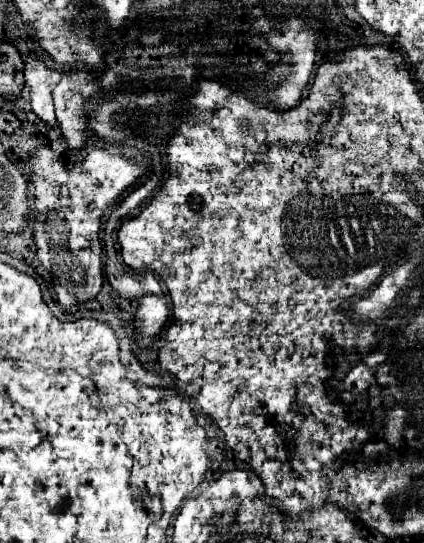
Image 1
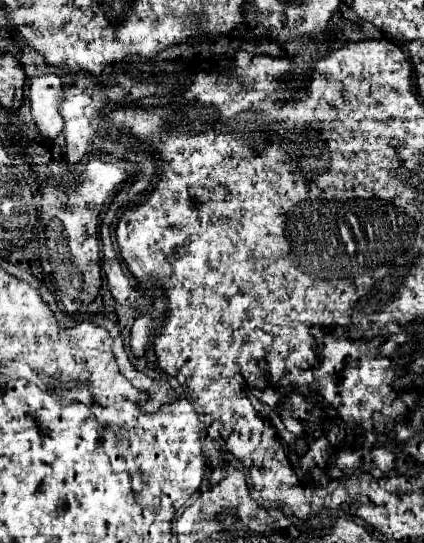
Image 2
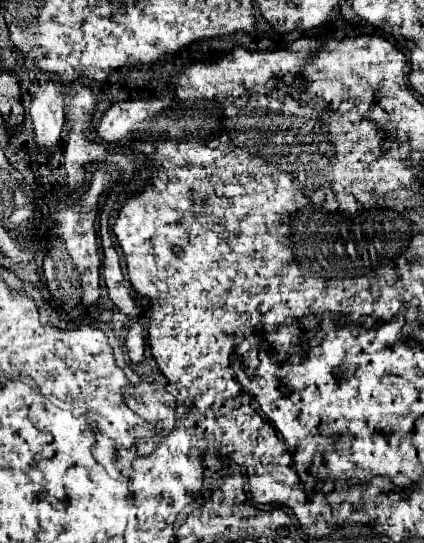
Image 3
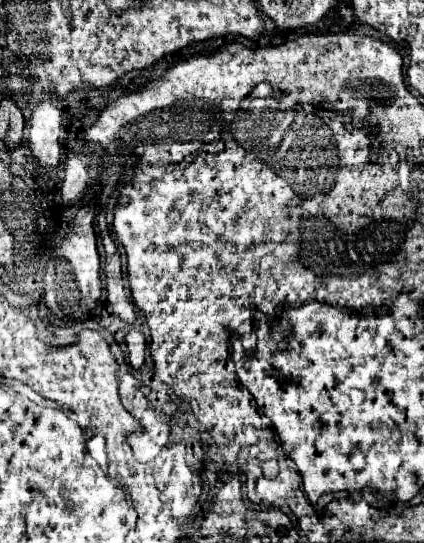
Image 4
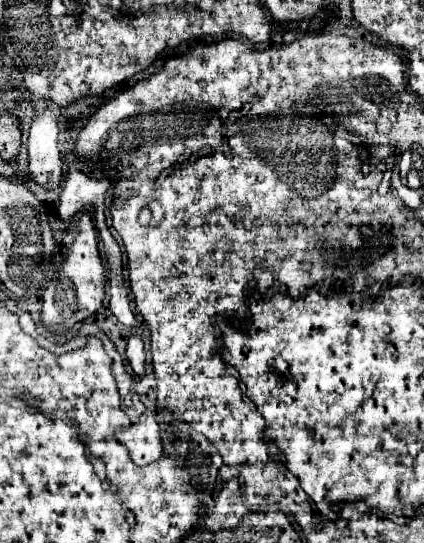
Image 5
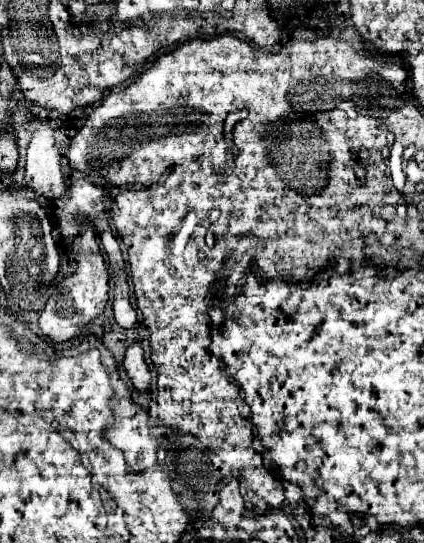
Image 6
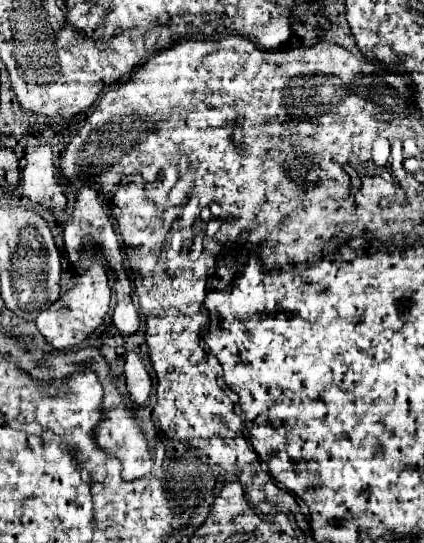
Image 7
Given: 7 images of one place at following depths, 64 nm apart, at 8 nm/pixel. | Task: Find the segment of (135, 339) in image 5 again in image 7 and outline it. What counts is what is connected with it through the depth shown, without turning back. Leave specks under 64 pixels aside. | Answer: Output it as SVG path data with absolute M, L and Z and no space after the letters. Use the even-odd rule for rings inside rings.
M132 350L126 354L126 364L124 364L124 376L128 384L130 398L136 402L136 406L144 406L152 388L148 370L140 358L138 350Z

